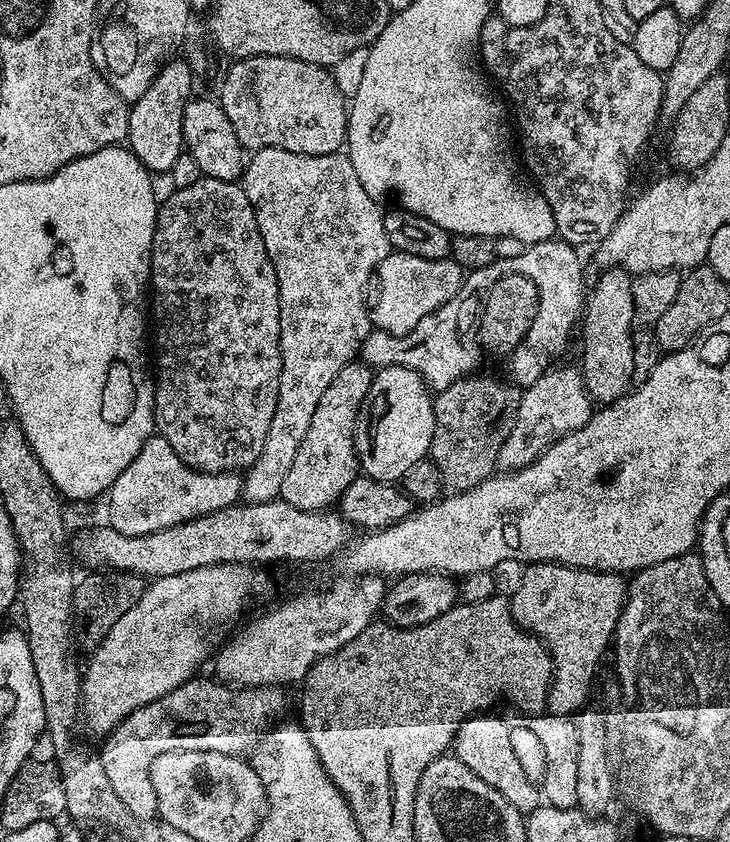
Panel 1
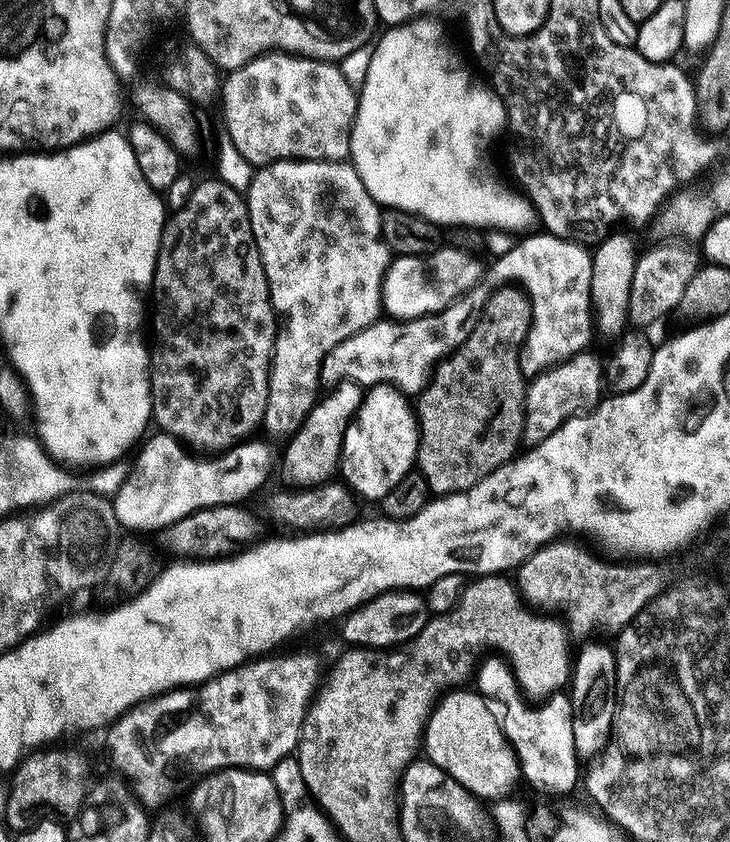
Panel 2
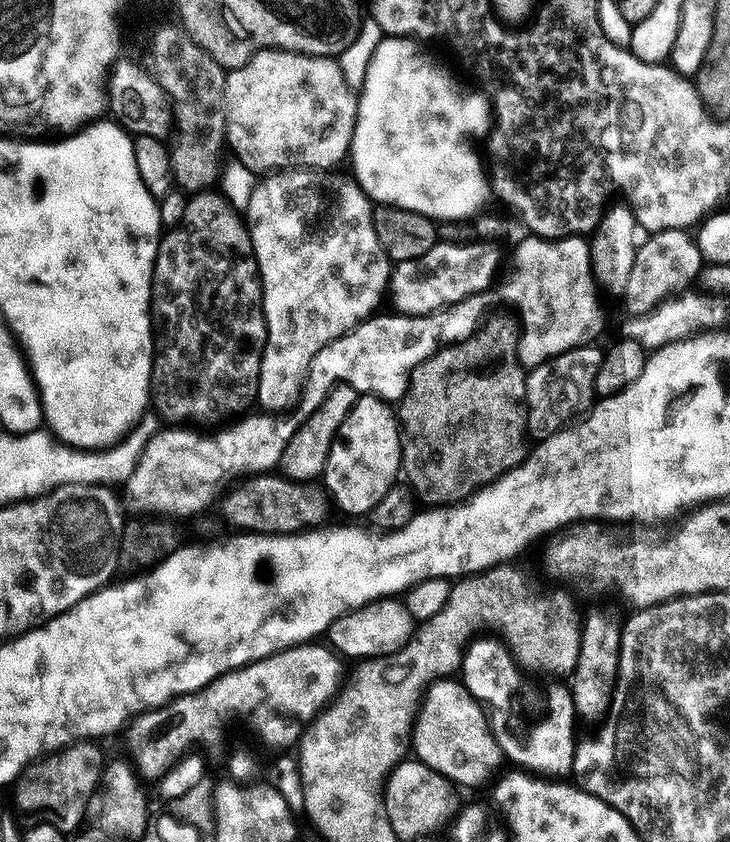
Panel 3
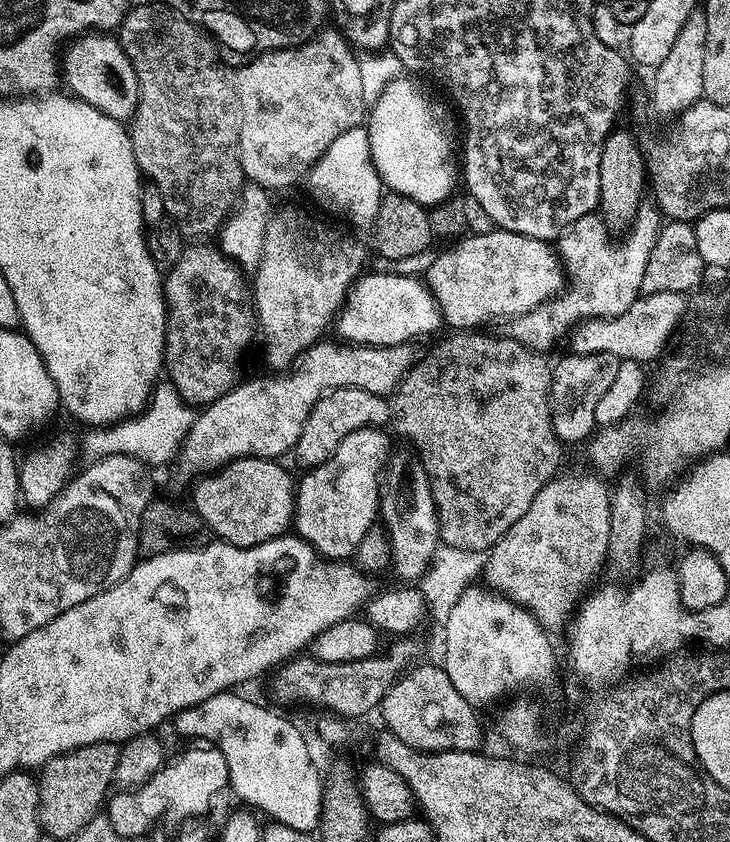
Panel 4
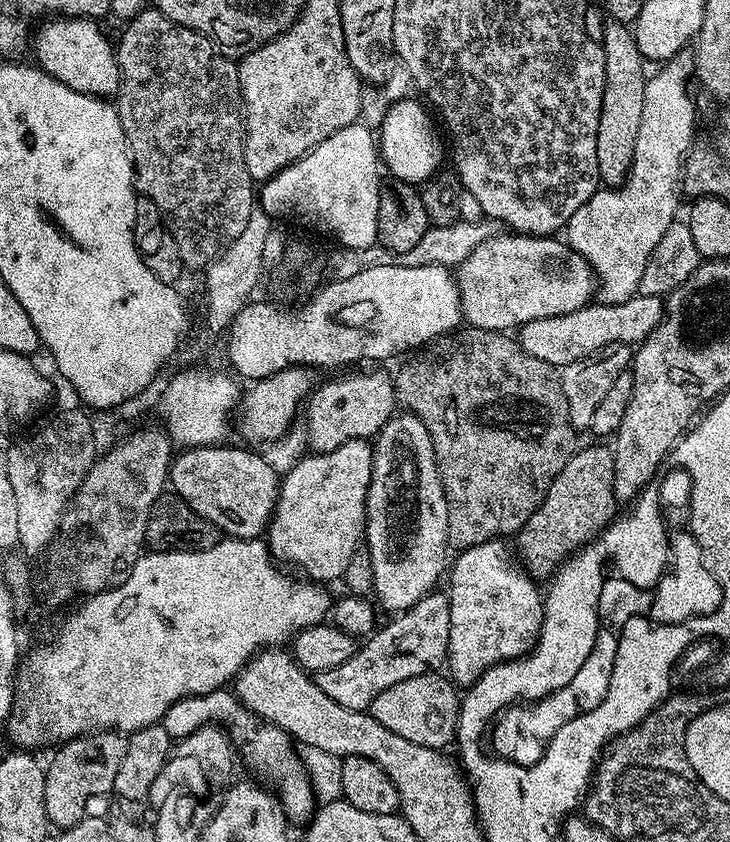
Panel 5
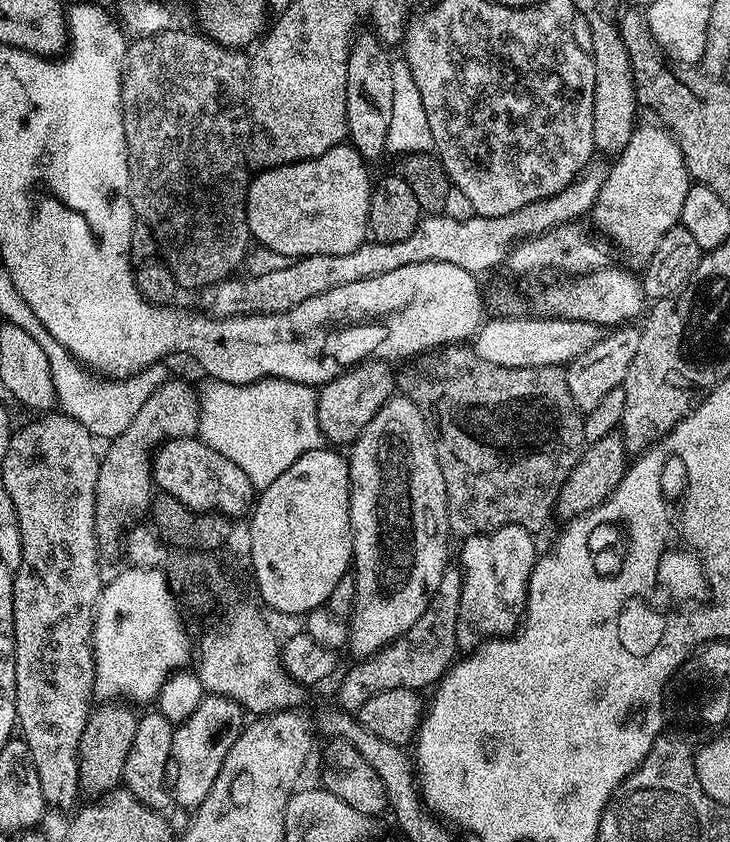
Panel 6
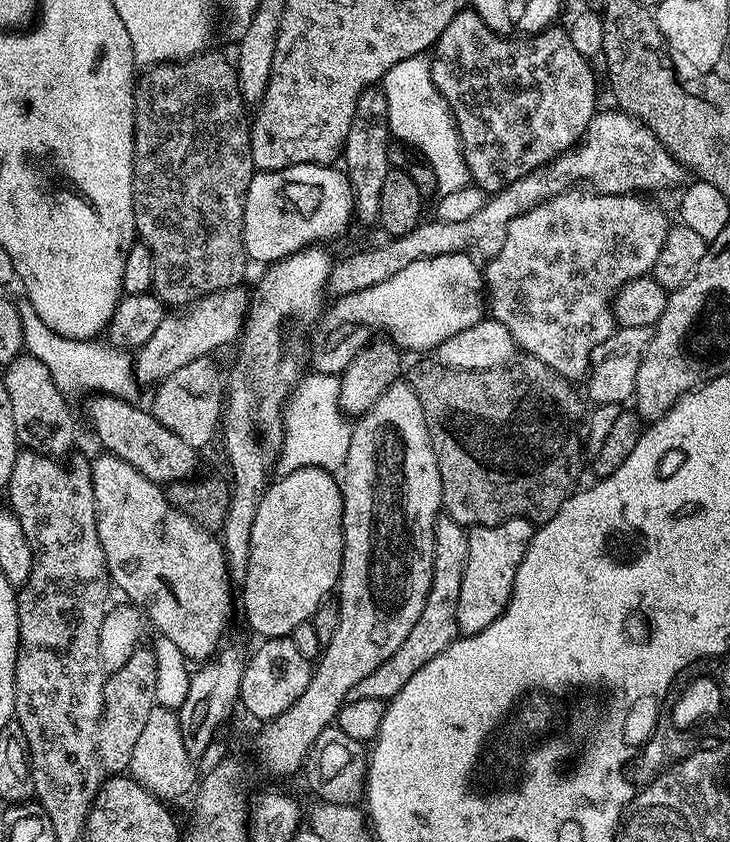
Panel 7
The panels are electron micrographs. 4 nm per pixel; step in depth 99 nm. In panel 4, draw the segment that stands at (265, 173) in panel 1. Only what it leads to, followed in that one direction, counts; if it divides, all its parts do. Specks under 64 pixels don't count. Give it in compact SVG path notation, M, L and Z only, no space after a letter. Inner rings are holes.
M280 208L273 211L268 218L268 225L265 228L264 241L262 242L262 252L260 264L254 269L256 275L256 288L254 284L254 307L256 310L256 318L258 321L259 331L264 336L264 356L268 359L268 364L272 368L281 368L287 370L296 362L297 356L308 349L311 344L317 343L321 339L320 336L328 328L328 323L335 321L340 315L341 309L344 307L345 301L348 299L348 293L352 290L352 285L360 279L364 268L364 248L351 236L348 232L343 232L340 228L331 228L328 224L323 224L316 216L311 216L304 208Z

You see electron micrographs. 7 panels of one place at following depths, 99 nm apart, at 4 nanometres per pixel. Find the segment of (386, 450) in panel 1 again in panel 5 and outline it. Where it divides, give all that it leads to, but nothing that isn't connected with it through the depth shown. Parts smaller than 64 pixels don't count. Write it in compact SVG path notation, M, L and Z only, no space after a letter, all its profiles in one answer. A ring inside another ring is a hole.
M351 440L338 446L338 450L301 456L291 470L283 473L276 509L266 533L269 552L277 561L285 560L288 564L297 564L298 567L304 568L303 575L309 581L339 581L350 558L365 539L366 498L371 477L372 444L367 440Z

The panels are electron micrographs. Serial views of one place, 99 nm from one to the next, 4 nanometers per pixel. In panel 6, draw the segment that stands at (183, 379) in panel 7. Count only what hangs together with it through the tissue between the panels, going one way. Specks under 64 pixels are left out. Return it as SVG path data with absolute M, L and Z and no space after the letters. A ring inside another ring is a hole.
M171 378L147 399L142 410L138 411L130 426L127 426L121 436L113 439L107 446L108 453L103 453L98 470L98 486L96 487L96 539L105 549L121 543L125 535L124 523L149 511L154 495L152 478L152 457L157 448L168 440L177 440L183 436L195 437L200 427L200 397L195 387L191 388L184 380Z

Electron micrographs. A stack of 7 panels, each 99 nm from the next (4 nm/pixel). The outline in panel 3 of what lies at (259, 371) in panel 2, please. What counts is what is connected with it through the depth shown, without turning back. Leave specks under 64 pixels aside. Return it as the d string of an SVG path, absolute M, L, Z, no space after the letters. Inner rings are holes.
M205 190L191 195L180 224L163 235L152 271L151 313L156 349L152 358L150 400L154 408L156 404L155 411L168 419L165 421L208 426L211 420L235 417L251 409L248 407L256 400L260 363L268 337L264 291L245 221L219 191Z

